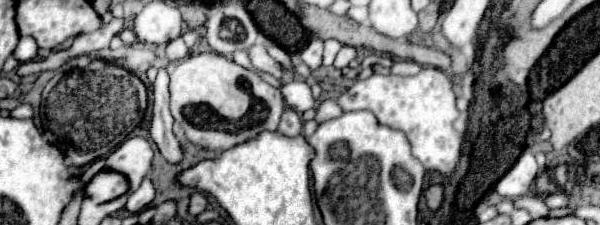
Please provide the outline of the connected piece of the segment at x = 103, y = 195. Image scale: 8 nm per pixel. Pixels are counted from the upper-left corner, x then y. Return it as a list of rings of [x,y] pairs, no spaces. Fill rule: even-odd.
[[[102,170],[98,172],[86,186],[84,194],[92,196],[96,202],[108,202],[118,198],[128,190],[128,180],[112,170]]]

